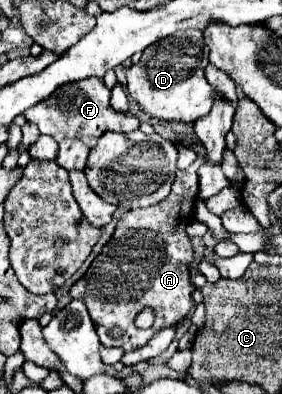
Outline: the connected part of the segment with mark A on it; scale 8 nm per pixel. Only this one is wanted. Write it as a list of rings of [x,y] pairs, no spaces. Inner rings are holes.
[[[196,156],[196,160],[186,168],[176,172],[176,180],[170,196],[166,196],[160,204],[140,210],[128,210],[120,216],[112,238],[106,242],[102,252],[94,258],[86,274],[70,288],[72,298],[80,298],[90,318],[96,326],[100,342],[104,346],[120,346],[124,352],[130,352],[138,346],[144,346],[156,330],[138,330],[134,326],[134,316],[144,308],[152,306],[158,314],[158,332],[162,328],[170,328],[180,322],[190,310],[190,264],[194,260],[194,250],[190,236],[186,234],[186,226],[194,220],[194,204],[186,206],[186,216],[182,212],[184,198],[196,202],[198,192],[198,168],[200,164],[208,164],[208,156]],[[112,244],[146,244],[146,254],[126,254],[116,252]],[[108,328],[122,328],[120,338],[110,338]]]

